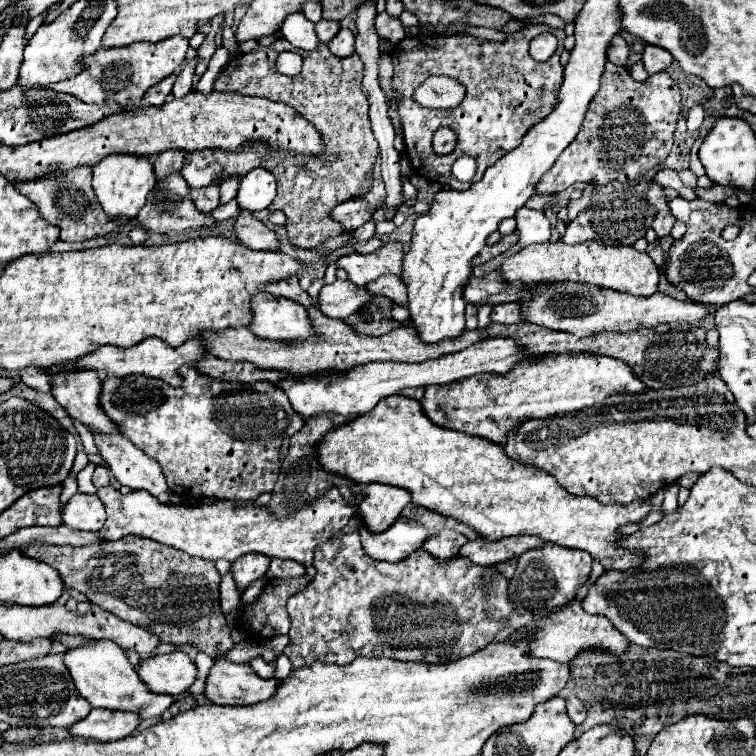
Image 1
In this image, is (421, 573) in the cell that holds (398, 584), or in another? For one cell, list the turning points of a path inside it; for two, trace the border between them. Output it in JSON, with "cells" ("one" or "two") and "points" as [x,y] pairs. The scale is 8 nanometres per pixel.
{"cells":"one","points":[[410,581]]}

